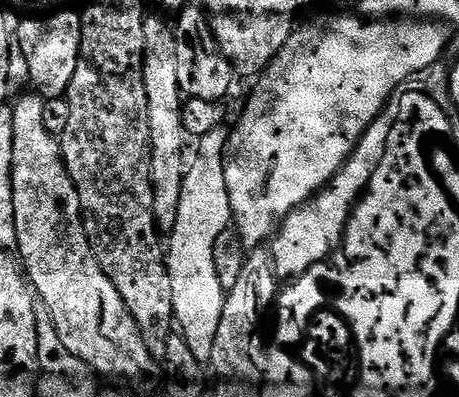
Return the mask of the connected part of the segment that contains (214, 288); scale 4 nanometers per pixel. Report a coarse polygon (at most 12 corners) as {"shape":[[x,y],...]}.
{"shape":[[225,133],[199,137],[166,240],[172,314],[211,361],[226,291],[214,244],[232,224]]}

